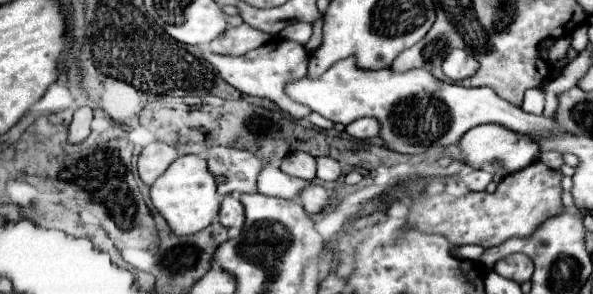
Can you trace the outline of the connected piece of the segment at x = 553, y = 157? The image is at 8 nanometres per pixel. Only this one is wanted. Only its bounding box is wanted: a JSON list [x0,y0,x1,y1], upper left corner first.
[540,152,564,170]

